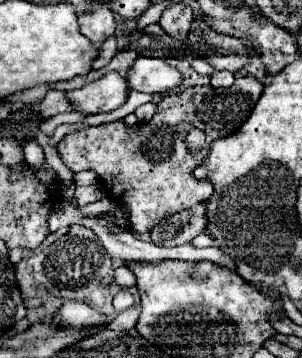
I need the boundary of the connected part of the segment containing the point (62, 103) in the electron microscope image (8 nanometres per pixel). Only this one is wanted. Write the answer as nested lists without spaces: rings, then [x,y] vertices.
[[[51,90],[39,104],[31,106],[35,108],[35,112],[39,112],[43,118],[51,118],[55,114],[61,114],[61,112],[69,112],[71,108],[75,108],[69,98],[65,96],[65,92],[61,90]]]

